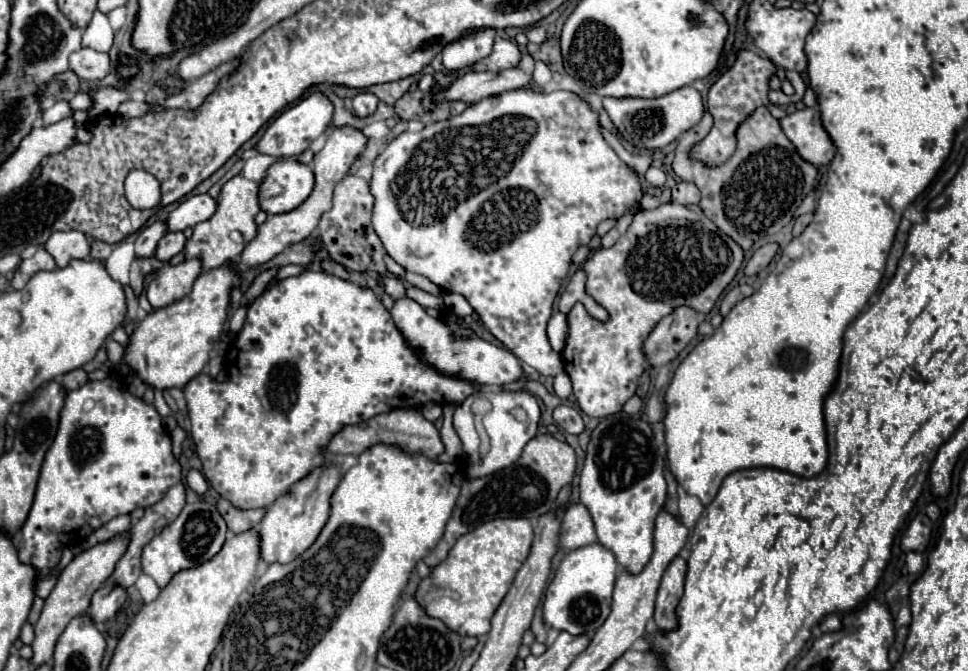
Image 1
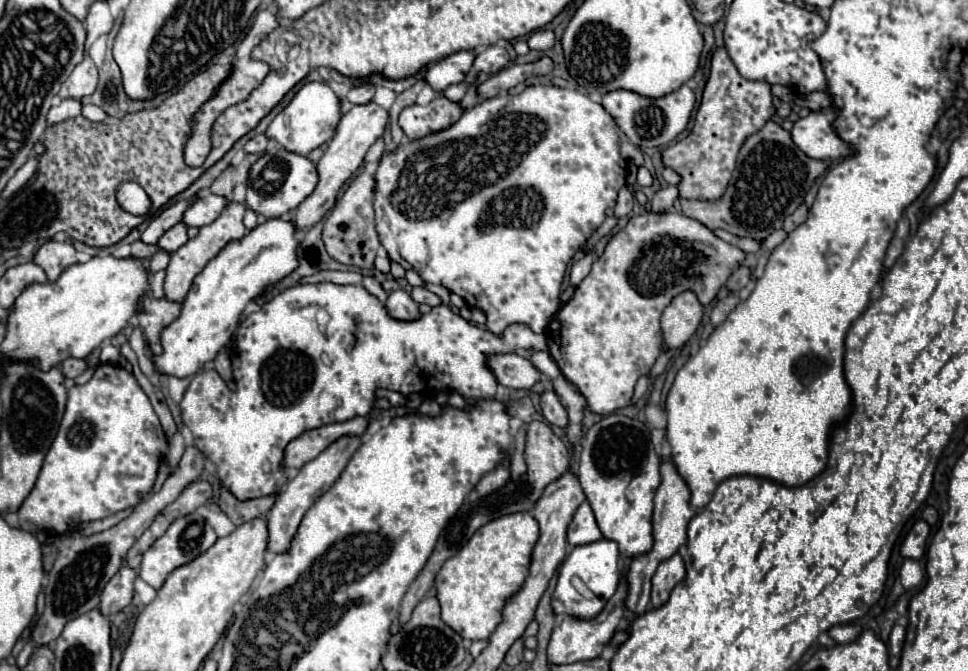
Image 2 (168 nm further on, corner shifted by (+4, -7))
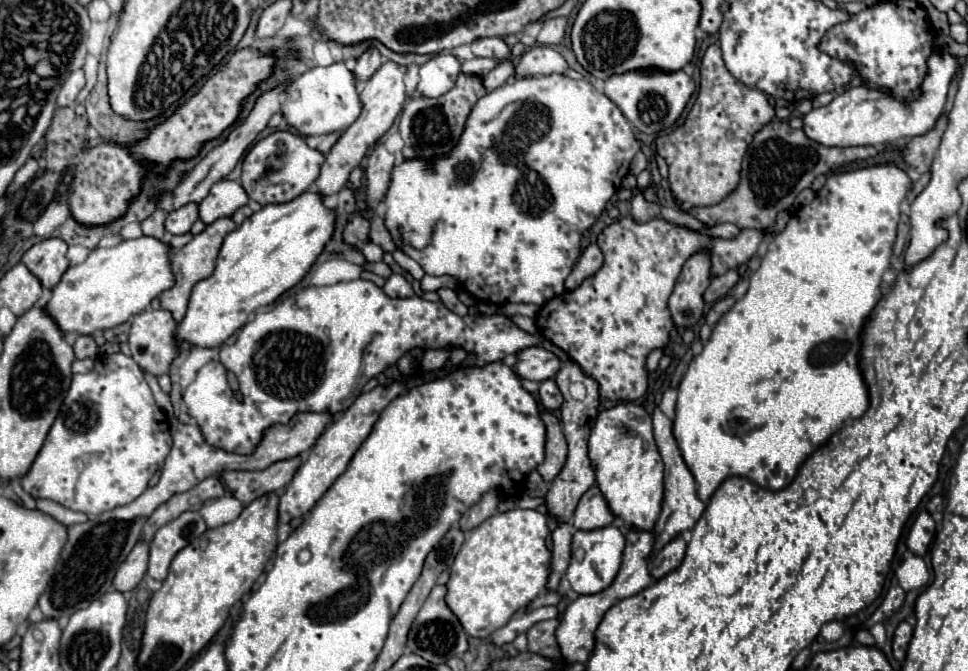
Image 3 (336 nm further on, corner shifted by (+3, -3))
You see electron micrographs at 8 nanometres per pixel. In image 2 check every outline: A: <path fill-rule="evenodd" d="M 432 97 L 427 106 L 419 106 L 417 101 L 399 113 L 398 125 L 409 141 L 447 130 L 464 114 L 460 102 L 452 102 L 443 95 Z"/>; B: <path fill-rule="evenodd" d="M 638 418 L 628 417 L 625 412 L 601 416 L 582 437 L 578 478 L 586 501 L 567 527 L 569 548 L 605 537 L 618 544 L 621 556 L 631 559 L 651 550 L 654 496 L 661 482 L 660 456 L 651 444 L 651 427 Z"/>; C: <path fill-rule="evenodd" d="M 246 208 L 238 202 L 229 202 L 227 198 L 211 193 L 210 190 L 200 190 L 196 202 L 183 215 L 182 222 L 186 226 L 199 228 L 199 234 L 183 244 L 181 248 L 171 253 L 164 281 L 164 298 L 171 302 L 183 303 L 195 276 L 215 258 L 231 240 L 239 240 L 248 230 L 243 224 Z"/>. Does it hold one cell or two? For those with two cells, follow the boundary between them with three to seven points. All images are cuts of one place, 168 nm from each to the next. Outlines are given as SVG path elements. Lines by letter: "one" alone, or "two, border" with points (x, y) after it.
A: one
B: two, border (585, 501), (590, 506), (603, 537)
C: two, border (230, 202), (219, 215), (199, 229)

